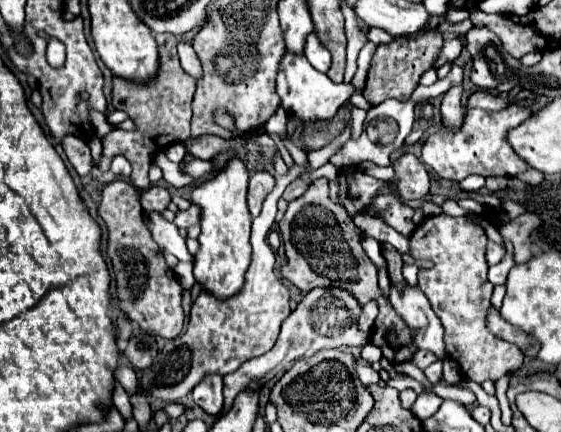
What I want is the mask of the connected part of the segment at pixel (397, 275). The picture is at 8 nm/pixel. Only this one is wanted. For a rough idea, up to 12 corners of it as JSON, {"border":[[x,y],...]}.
{"border":[[388,243],[382,255],[388,263],[390,281],[404,285],[402,255]]}

